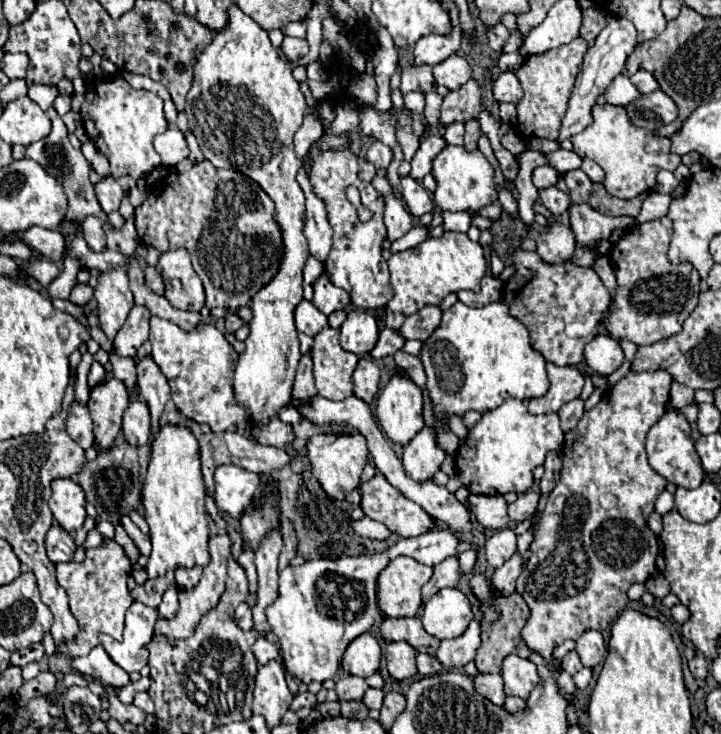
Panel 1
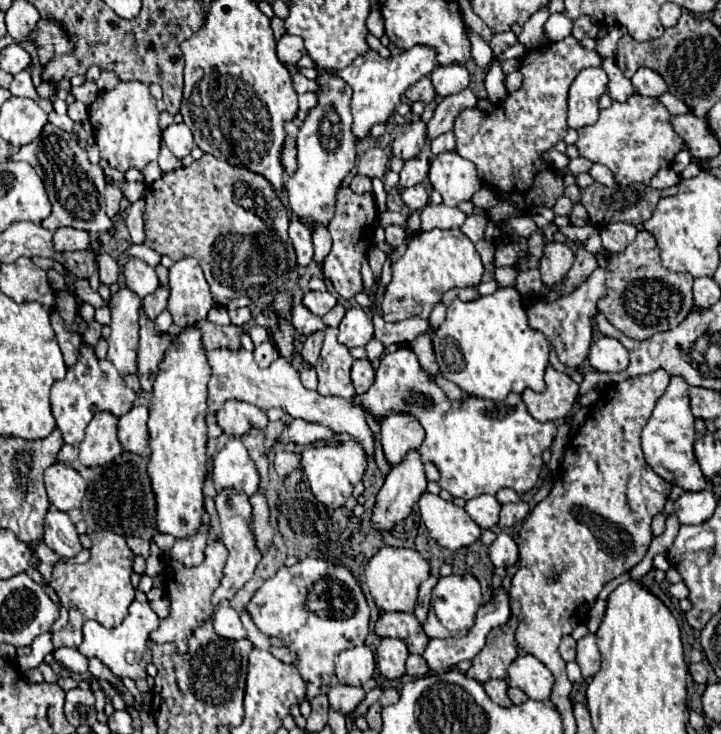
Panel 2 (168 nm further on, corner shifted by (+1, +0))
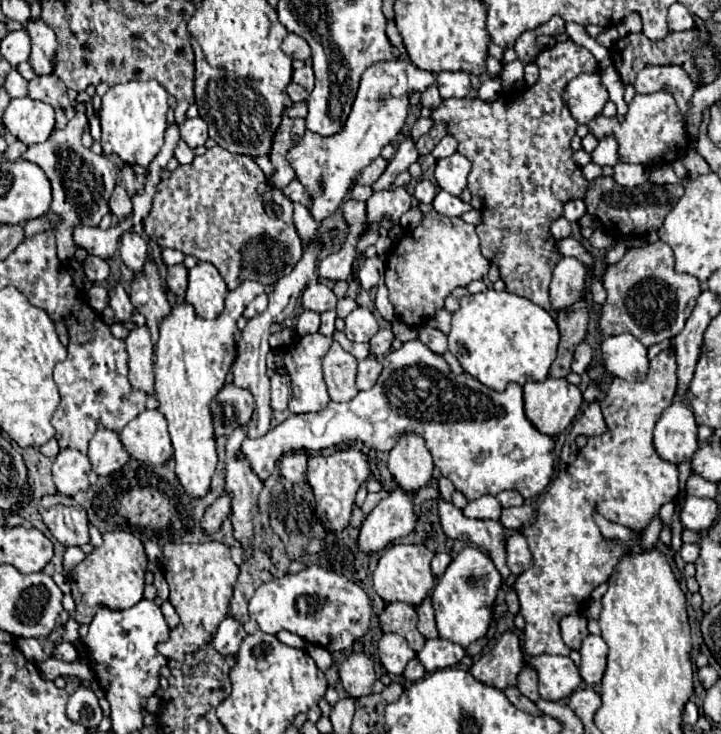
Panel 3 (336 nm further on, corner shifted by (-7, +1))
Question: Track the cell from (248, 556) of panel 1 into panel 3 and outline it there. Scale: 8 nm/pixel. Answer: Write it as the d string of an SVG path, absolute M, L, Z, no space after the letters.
M287 453L285 461L281 461L281 475L291 483L305 481L307 473L307 455L305 453Z

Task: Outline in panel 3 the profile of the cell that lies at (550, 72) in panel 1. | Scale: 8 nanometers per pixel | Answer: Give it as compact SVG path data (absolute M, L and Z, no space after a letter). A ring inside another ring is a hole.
M573 41L557 43L551 49L543 49L537 55L535 63L539 67L539 81L523 93L513 95L507 103L503 103L503 97L491 103L481 99L443 99L443 103L433 109L431 119L445 121L449 125L449 133L459 143L459 153L473 163L473 169L469 173L469 191L471 195L479 195L485 203L483 221L475 227L481 239L483 255L501 269L501 279L505 281L509 293L521 295L549 311L551 271L561 259L561 255L555 251L555 239L549 233L549 223L563 215L563 205L567 201L581 199L589 185L581 175L581 169L571 161L571 139L575 135L577 121L565 107L563 91L569 79L575 79L581 73L597 73L599 63L595 61L591 51ZM525 265L531 269L521 273L519 267Z

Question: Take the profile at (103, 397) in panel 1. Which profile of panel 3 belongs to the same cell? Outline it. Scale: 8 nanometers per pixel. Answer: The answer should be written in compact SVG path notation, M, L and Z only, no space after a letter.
M101 429L93 435L89 441L89 461L93 465L93 471L97 475L109 475L117 469L121 469L129 461L129 453L125 451L119 433Z

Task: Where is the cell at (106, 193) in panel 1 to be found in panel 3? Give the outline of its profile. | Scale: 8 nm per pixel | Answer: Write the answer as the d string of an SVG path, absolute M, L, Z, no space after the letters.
M117 185L115 187L115 191L113 191L113 197L111 197L111 213L113 215L117 215L119 219L123 219L123 217L129 217L131 215L131 199L129 199L129 195L127 195L127 191L125 191L125 187L121 187L121 185Z

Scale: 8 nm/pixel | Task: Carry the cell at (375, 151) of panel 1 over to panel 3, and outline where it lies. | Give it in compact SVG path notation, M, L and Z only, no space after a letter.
M377 157L369 167L365 167L365 171L361 171L361 175L359 175L357 183L373 185L373 183L381 177L381 173L385 171L385 167L387 167L387 161L385 161L383 157Z

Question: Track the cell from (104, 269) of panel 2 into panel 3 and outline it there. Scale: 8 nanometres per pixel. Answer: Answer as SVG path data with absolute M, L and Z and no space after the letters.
M121 281L113 283L113 291L111 291L111 297L109 297L109 305L113 307L115 317L117 317L119 323L123 323L123 321L129 319L129 315L131 315L131 311L133 311L133 305L131 305L129 295L125 293Z

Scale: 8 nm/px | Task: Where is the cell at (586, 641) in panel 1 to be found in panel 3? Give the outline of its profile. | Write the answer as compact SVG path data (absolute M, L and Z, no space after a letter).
M587 635L581 645L581 667L579 673L585 683L595 685L603 679L609 647L599 635Z

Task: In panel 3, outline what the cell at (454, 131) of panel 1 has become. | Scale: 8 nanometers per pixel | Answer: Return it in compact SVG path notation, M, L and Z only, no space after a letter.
M445 135L431 153L433 153L435 159L443 159L443 157L453 155L455 151L457 151L457 141L455 141L455 137L453 137L453 135Z

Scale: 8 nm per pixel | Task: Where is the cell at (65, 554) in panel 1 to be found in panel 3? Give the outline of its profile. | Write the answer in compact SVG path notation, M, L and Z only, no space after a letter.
M45 495L37 501L43 523L51 535L65 547L89 543L89 521L87 513L73 497L65 495Z

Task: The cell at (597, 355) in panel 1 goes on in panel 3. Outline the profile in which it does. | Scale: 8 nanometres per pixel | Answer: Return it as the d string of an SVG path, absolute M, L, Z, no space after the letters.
M629 333L607 337L601 343L605 369L625 381L639 381L649 369L647 349Z

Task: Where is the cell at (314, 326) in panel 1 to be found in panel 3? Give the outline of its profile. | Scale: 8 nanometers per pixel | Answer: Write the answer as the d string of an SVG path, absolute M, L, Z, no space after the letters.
M305 309L297 321L297 335L309 335L319 331L319 313Z

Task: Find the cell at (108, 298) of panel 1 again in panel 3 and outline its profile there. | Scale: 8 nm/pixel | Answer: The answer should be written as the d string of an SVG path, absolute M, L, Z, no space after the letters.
M145 325L129 331L127 339L129 353L129 381L135 389L153 393L153 345L149 329Z

